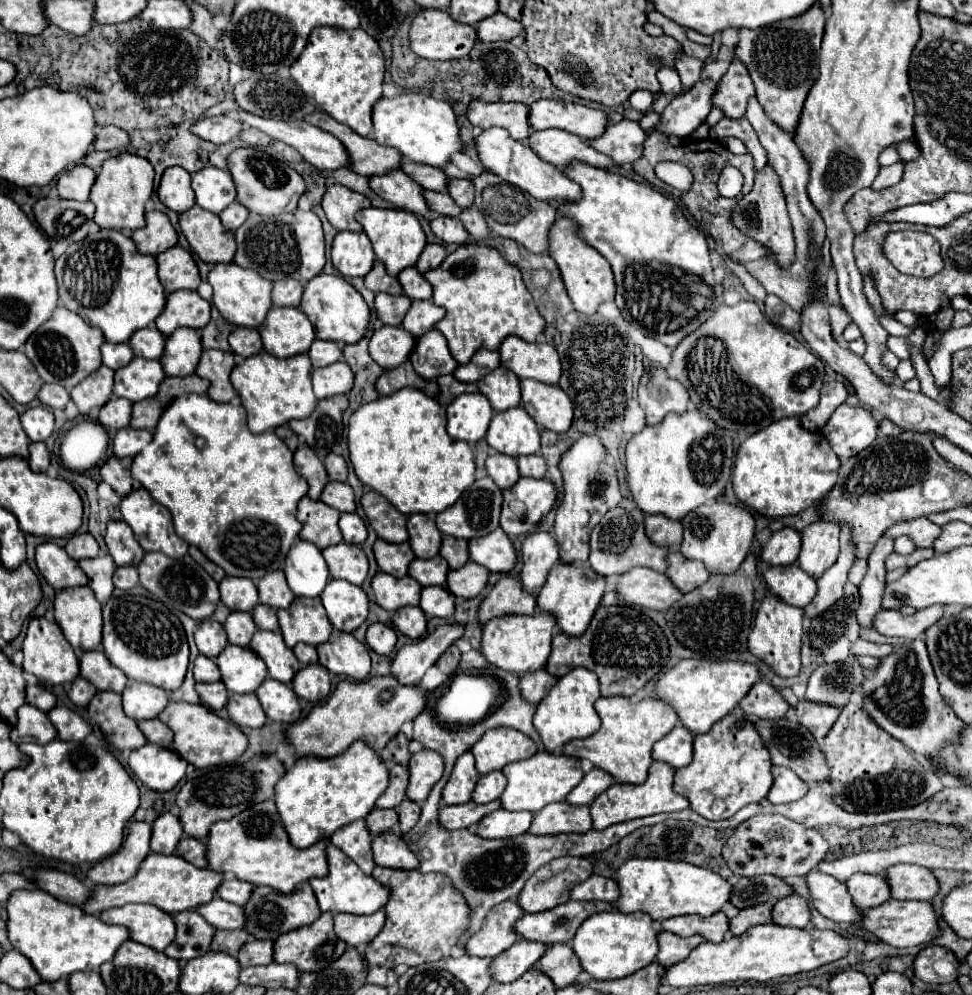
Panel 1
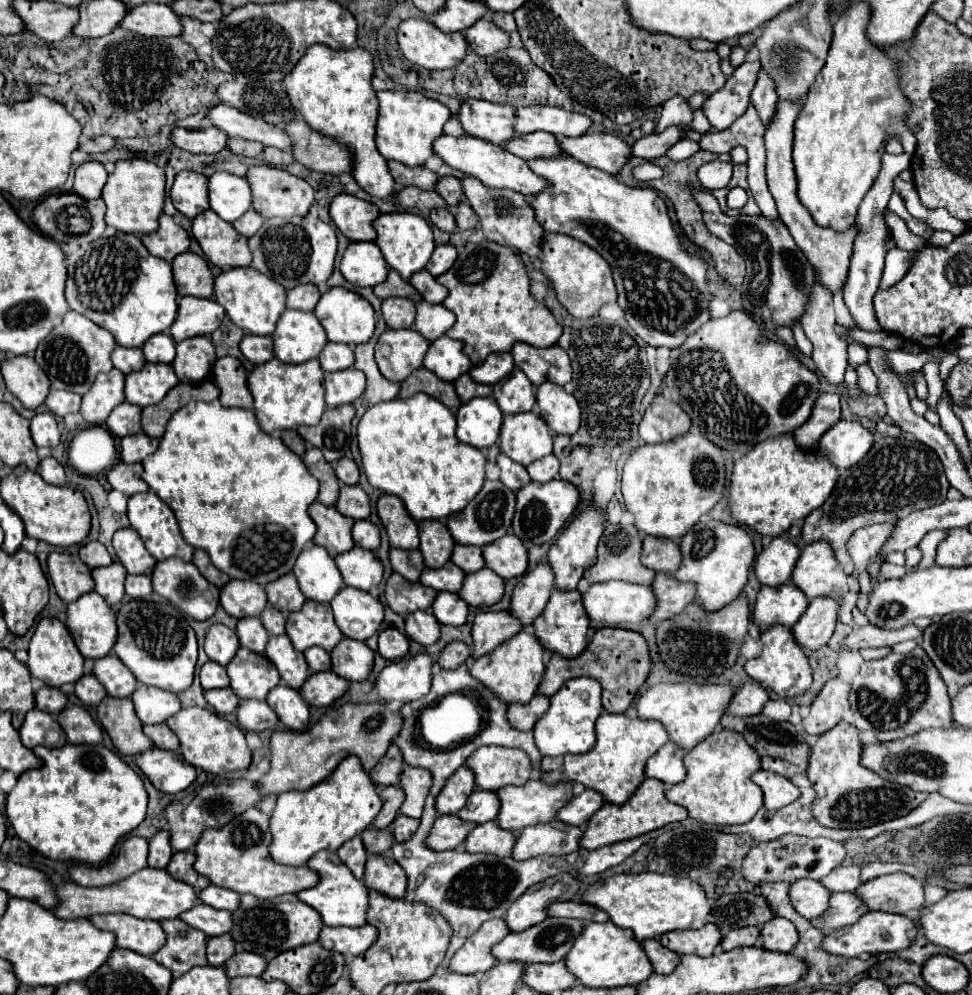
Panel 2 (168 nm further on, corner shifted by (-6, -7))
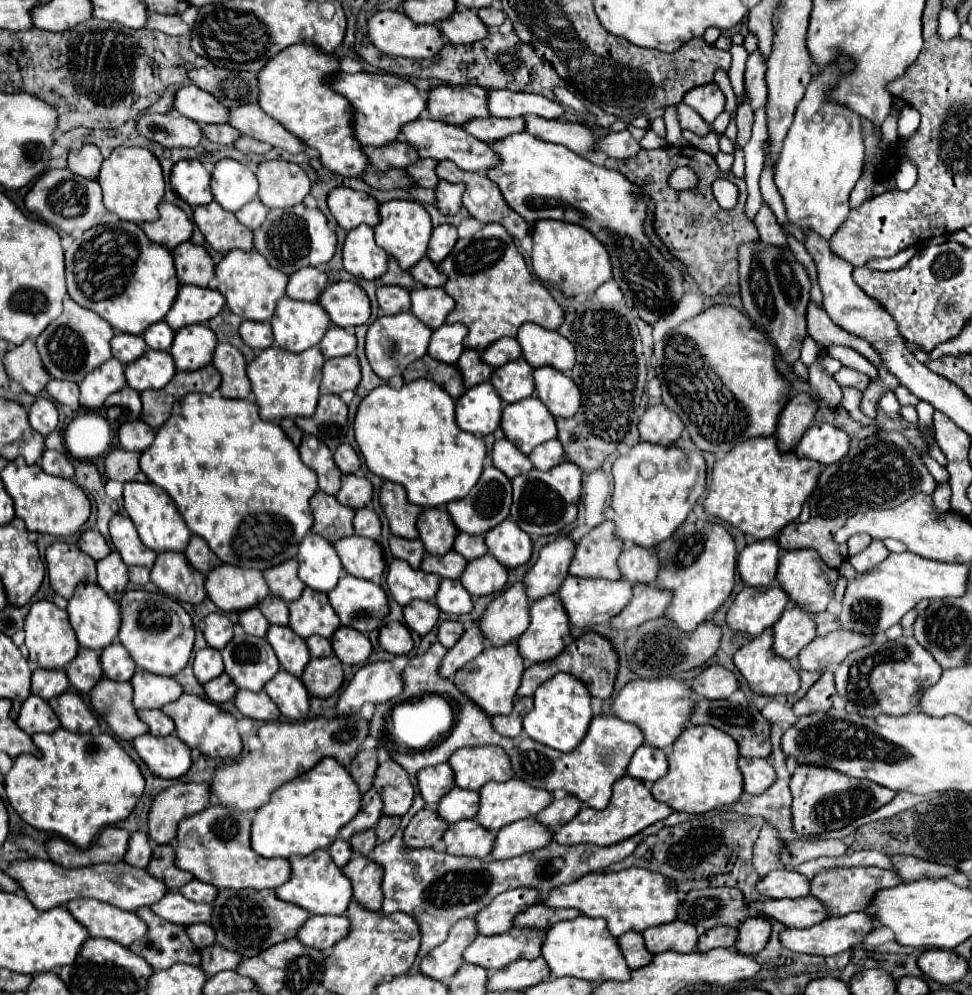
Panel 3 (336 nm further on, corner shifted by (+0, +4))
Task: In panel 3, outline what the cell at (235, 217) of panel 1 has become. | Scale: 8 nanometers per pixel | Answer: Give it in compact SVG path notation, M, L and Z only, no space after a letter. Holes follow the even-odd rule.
M253 199L251 203L243 205L241 211L235 213L235 217L237 217L243 225L247 225L249 229L257 229L257 227L263 223L263 219L267 217L267 211L269 211L269 209L267 209L259 199Z

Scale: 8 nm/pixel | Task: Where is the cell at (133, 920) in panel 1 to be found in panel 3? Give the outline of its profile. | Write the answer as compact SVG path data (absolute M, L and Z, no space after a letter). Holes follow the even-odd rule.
M73 899L67 903L67 909L89 929L91 937L105 937L125 947L149 931L147 923L137 913L123 911L97 899Z

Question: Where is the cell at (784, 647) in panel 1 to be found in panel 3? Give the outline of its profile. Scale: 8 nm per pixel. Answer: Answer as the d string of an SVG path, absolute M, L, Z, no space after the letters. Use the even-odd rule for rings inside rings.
M767 627L761 635L753 637L753 641L735 653L735 665L739 673L749 681L751 689L761 695L791 695L801 687L801 677L795 667L783 657L779 657L773 649L773 629Z

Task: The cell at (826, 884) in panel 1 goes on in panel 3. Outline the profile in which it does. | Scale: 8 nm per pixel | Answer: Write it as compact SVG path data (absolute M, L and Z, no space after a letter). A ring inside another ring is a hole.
M779 869L779 871L771 871L767 877L763 877L757 883L757 889L761 891L761 895L767 895L771 899L807 897L811 891L811 881L797 871Z

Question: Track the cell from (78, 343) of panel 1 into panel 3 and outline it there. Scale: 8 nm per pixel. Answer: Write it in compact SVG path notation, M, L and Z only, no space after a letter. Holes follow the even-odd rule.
M69 297L63 299L63 313L37 337L35 345L41 361L53 379L67 379L81 383L87 373L111 359L109 339L113 337L113 327L103 321L97 313L79 307Z

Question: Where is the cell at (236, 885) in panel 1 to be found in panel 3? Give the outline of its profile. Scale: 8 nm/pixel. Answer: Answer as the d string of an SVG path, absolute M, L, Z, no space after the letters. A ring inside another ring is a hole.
M193 879L191 883L183 885L183 887L179 889L179 893L185 895L187 899L191 899L191 901L211 903L211 901L215 901L215 895L217 895L219 891L217 891L217 887L213 887L211 883L203 883L203 881L199 881L199 879Z

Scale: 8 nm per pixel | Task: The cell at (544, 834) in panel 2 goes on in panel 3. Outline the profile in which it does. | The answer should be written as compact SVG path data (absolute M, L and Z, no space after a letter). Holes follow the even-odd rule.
M535 817L521 819L519 823L511 823L511 827L503 827L497 831L493 859L509 859L523 853L531 853L547 847L553 841L553 831L539 823Z

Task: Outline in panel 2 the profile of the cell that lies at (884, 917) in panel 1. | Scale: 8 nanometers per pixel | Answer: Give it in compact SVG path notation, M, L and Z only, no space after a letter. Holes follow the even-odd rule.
M867 912L859 918L859 922L833 930L823 936L821 948L827 954L841 956L841 958L859 958L861 954L883 954L883 952L897 952L911 944L907 938L907 930L915 928L915 922L901 916L901 914L887 914L887 912Z

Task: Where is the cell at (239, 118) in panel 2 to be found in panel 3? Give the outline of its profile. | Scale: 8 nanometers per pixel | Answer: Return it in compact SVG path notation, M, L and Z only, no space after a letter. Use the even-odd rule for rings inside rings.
M187 85L177 91L175 109L197 123L229 123L229 109L223 107L209 91Z

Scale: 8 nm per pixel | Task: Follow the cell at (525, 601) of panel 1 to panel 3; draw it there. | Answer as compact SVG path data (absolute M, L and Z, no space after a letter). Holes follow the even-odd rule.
M475 623L471 629L467 629L463 633L463 637L457 641L457 645L453 649L447 651L445 659L443 659L443 667L439 669L443 677L453 677L457 669L461 669L465 663L469 663L471 659L475 659L487 645L487 639L483 637L483 631L479 627L479 623Z

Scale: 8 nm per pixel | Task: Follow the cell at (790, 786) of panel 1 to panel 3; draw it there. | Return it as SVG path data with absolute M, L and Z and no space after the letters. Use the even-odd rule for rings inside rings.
M741 757L739 759L739 769L743 773L745 793L751 793L751 795L765 793L777 781L777 773L767 759Z

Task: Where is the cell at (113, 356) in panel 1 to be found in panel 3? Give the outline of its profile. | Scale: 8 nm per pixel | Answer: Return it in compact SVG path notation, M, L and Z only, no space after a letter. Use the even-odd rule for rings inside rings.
M115 333L115 337L111 339L113 357L119 359L123 365L139 359L139 355L143 355L145 349L147 349L147 345L143 343L143 337L137 337L137 335Z

